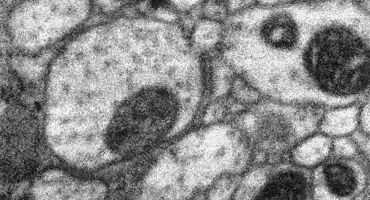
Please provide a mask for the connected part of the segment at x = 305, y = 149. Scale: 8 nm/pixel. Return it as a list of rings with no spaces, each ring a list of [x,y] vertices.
[[[312,134],[290,150],[290,162],[295,166],[312,169],[330,155],[331,143],[332,138],[324,134]]]

